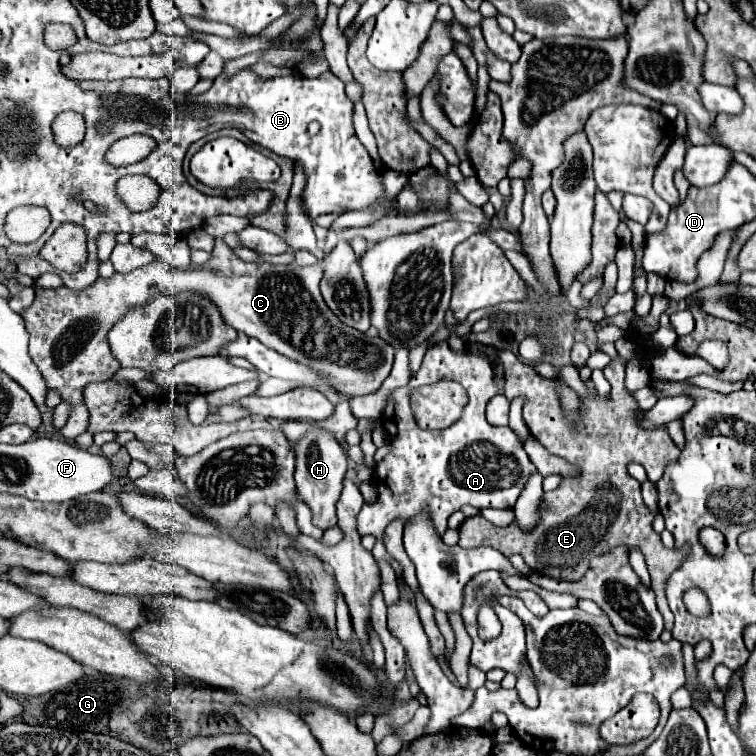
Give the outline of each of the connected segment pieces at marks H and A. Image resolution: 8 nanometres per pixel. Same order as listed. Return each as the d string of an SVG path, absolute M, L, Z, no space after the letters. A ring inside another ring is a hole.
M286 421L280 425L280 429L284 431L286 439L292 443L292 449L296 453L296 489L304 503L312 509L314 523L322 529L336 525L336 501L340 497L340 491L344 487L344 475L348 471L346 451L330 431L318 427L312 421Z
M440 341L426 351L424 361L412 375L410 383L396 389L388 397L384 427L388 433L394 433L394 449L374 469L378 499L374 503L362 505L358 515L358 533L362 537L376 537L372 555L378 561L388 561L396 577L402 577L402 565L392 555L388 555L384 545L384 531L394 519L400 519L406 525L416 515L428 515L436 527L436 533L442 537L448 529L448 517L462 505L472 505L478 509L514 507L528 473L534 471L532 461L528 459L514 431L510 427L494 427L486 421L484 409L488 401L498 395L494 375L494 367L486 357L468 351L454 351L448 341ZM442 379L454 379L460 383L468 393L468 405L464 407L464 415L452 427L442 431L424 431L410 413L408 397L416 387L434 385Z

